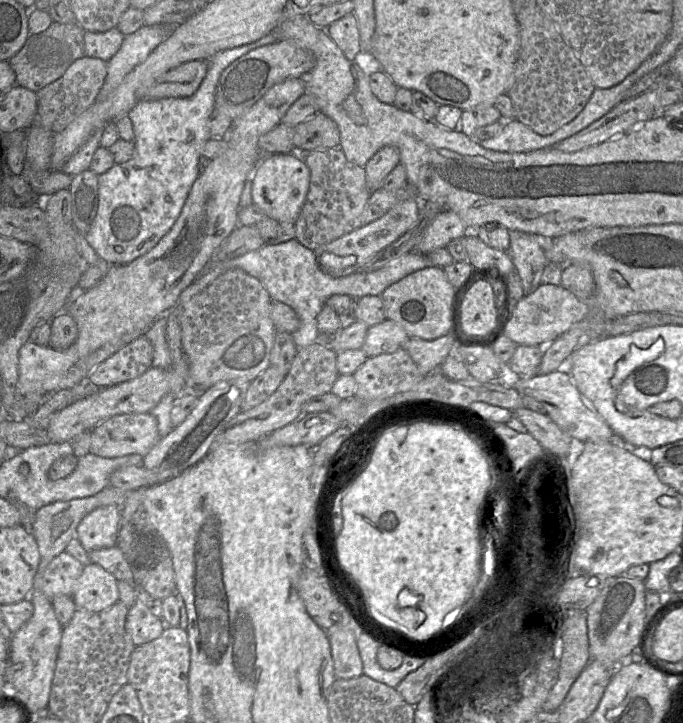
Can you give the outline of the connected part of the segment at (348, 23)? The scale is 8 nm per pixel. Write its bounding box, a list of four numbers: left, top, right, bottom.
[325,14,360,61]

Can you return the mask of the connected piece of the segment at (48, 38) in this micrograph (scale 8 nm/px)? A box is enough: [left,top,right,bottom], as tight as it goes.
[8,24,85,92]

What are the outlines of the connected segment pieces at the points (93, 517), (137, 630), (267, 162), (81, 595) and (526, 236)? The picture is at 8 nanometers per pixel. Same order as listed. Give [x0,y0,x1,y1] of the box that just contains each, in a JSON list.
[[76,505,122,549],[125,597,166,646],[251,152,310,224],[72,562,119,612],[507,230,548,296]]

